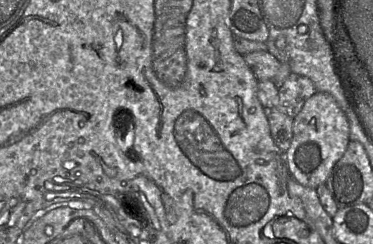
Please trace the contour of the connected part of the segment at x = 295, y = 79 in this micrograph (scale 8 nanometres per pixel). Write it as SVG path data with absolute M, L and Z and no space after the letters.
M291 73L279 87L276 109L294 118L316 87L306 76Z

